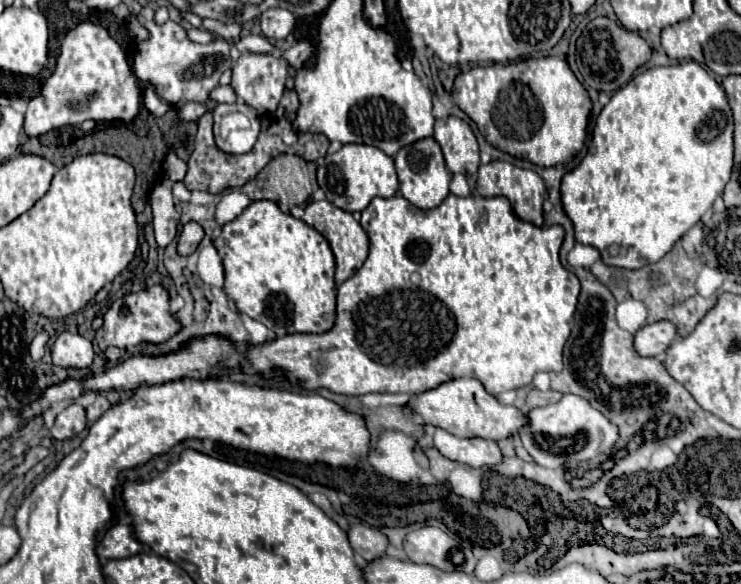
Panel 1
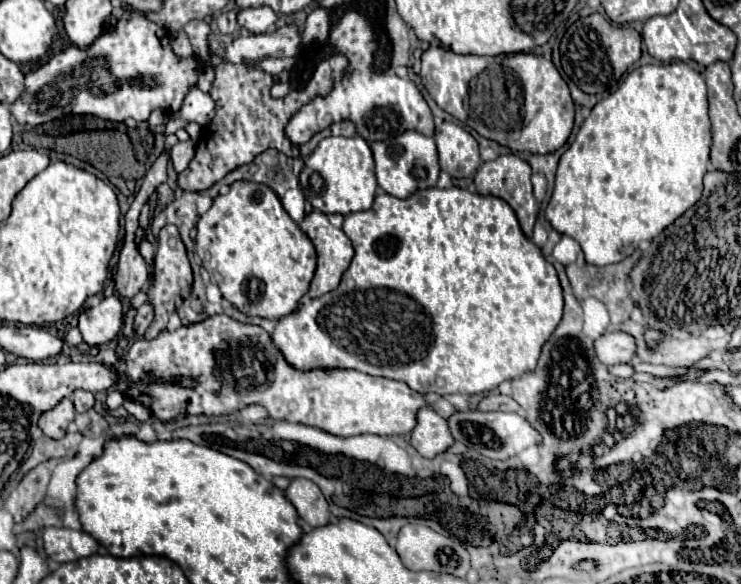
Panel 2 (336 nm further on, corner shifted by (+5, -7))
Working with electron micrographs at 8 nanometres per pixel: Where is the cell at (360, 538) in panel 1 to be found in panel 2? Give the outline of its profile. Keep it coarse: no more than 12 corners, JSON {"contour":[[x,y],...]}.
{"contour":[[292,479],[284,493],[300,523],[330,523],[322,491],[308,479]]}

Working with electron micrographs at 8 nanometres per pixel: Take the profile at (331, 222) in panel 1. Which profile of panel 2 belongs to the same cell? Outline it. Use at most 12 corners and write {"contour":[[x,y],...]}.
{"contour":[[314,209],[300,229],[318,251],[308,297],[334,291],[354,247]]}

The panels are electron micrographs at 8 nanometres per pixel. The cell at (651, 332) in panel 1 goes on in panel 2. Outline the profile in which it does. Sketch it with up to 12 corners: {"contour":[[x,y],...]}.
{"contour":[[604,333],[594,341],[602,363],[630,363],[636,339],[628,333]]}

